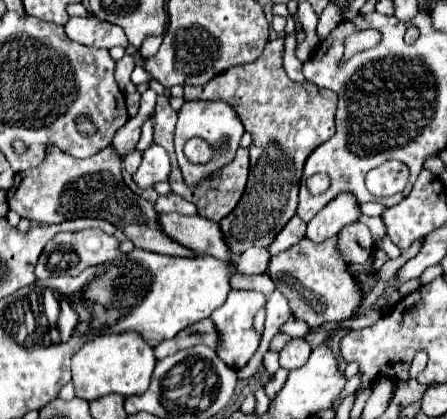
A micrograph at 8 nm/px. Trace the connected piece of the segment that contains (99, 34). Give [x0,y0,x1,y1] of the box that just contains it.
[64,17,130,49]

